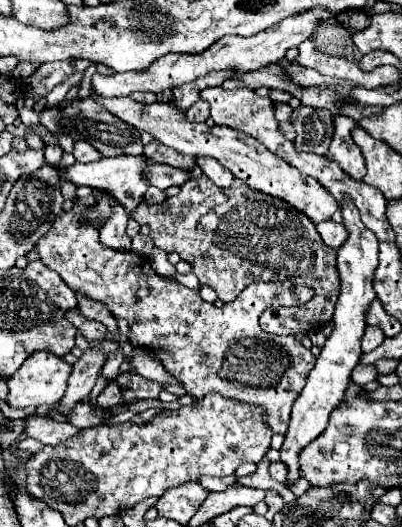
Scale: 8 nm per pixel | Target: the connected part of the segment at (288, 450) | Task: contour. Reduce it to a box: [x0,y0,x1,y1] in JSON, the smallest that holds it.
[281,203,379,483]

